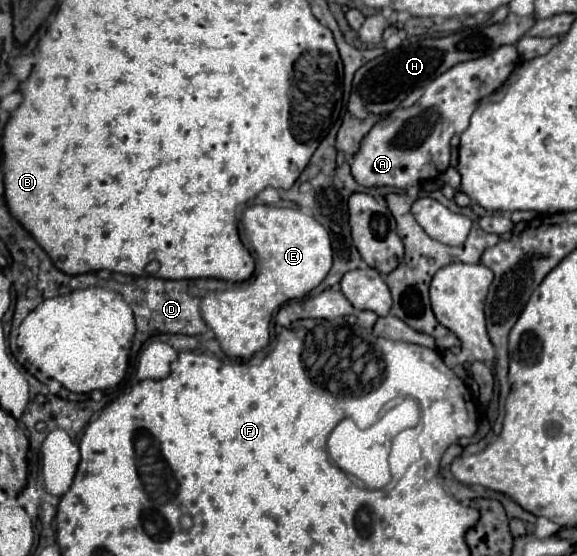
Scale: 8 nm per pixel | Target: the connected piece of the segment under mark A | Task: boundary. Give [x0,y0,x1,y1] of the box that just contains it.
[351,45,517,187]

